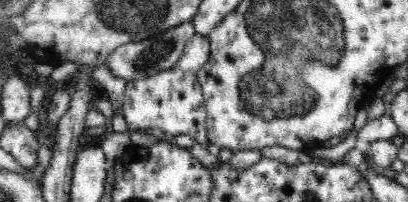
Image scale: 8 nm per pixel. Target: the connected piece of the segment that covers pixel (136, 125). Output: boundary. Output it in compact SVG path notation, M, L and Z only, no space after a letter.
M195 34L187 42L181 58L173 68L141 80L127 81L122 110L130 132L159 128L174 137L179 134L189 134L196 142L207 147L210 144L207 140L208 120L198 72L209 60L210 54L211 43L207 35Z

